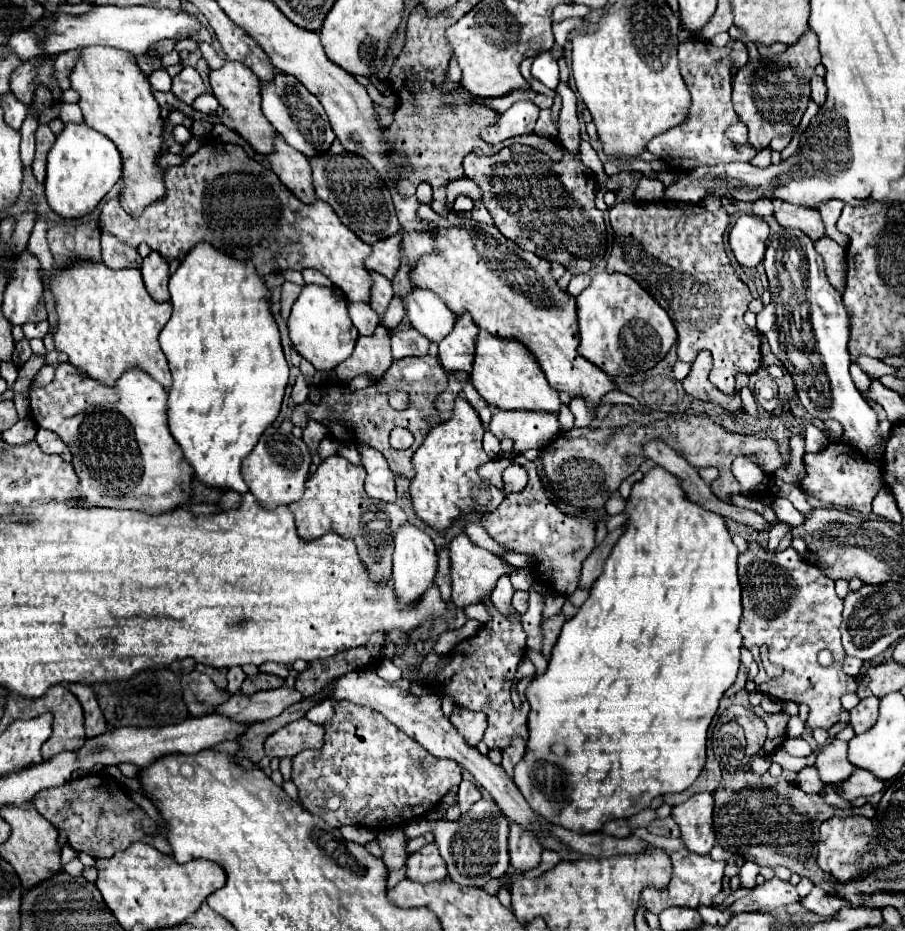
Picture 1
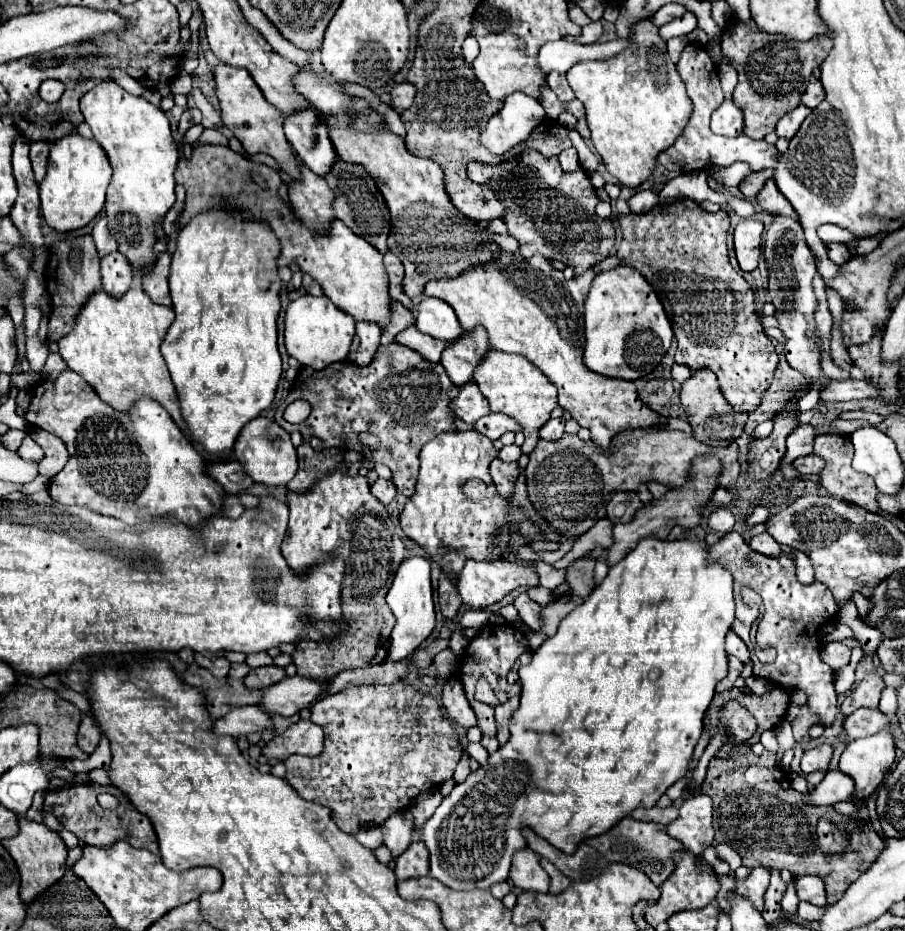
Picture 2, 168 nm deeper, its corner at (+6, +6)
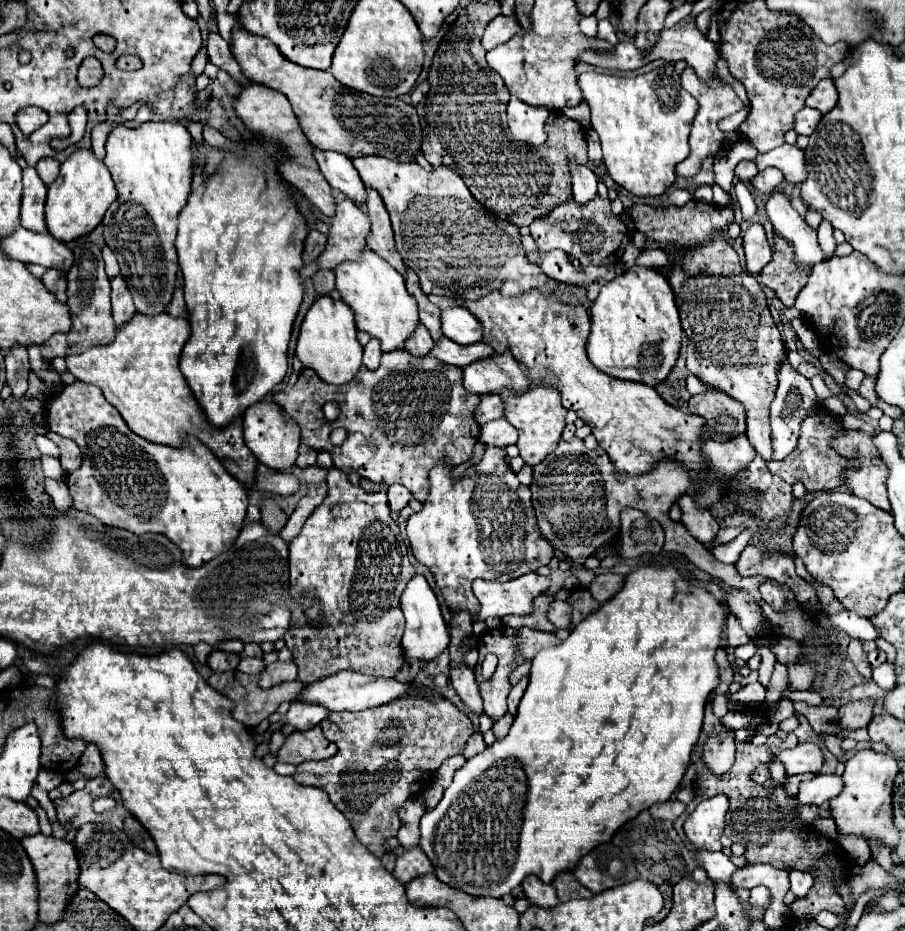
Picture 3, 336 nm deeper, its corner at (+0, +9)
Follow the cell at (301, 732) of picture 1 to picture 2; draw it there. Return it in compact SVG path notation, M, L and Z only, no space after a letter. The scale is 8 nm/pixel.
M300 719L298 723L290 725L282 735L274 735L274 739L262 747L262 753L268 759L276 757L280 761L284 761L292 753L314 757L322 751L322 743L324 731L312 721Z

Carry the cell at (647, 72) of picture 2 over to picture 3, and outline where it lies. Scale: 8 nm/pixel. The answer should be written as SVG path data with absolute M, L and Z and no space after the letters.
M672 66L638 78L584 72L578 86L592 110L592 128L600 136L610 178L634 196L660 196L676 182L676 164L690 154L688 134L698 102L682 88Z

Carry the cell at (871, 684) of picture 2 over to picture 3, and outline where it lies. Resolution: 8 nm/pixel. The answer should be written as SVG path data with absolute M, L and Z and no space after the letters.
M860 700L860 702L848 702L838 708L838 724L842 730L858 730L866 728L872 720L872 700Z

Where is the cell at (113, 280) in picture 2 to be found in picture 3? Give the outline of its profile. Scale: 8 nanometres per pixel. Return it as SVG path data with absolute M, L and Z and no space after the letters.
M116 276L112 280L112 318L114 318L114 324L120 326L120 324L128 322L134 314L136 314L136 308L134 308L130 292L126 288L126 282L122 280L122 276Z

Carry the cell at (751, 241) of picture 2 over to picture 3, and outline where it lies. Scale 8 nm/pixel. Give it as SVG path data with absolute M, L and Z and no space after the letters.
M752 224L744 234L744 252L746 252L746 268L750 274L760 274L762 268L772 260L772 248L768 244L766 232L762 224Z

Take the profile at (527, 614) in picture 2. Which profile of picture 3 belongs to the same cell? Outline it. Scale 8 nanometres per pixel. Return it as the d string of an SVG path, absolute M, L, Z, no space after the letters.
M554 602L550 606L550 612L548 612L548 618L550 622L556 626L556 628L570 628L572 626L572 606L568 602Z

